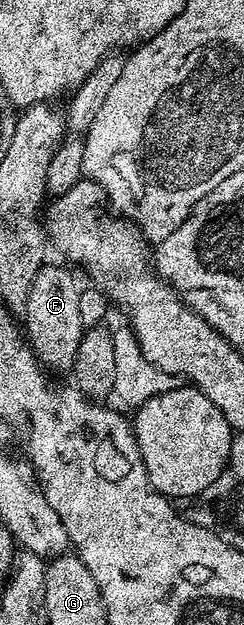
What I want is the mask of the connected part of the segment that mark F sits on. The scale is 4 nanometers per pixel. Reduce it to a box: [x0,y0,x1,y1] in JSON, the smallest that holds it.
[22,264,86,371]

